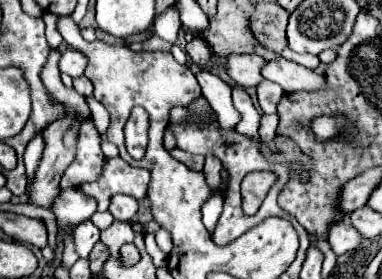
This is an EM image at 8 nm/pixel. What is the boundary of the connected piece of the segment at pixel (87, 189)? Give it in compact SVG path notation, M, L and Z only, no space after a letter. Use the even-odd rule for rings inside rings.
M106 157L100 179L80 185L80 191L96 199L98 211L106 211L110 197L116 193L144 199L148 177L150 177L148 169L132 169L120 157Z

